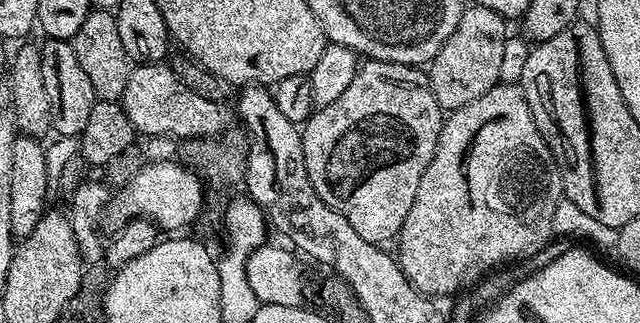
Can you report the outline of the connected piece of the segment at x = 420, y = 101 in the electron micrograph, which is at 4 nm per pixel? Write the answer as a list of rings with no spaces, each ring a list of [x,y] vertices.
[[[369,60],[366,65],[358,71],[347,90],[331,102],[331,106],[316,109],[305,121],[301,145],[307,178],[311,178],[315,194],[319,194],[331,210],[343,214],[343,218],[347,218],[359,233],[359,238],[384,245],[385,240],[392,236],[394,239],[400,233],[407,210],[411,210],[411,202],[415,202],[419,182],[437,149],[443,110],[429,89],[424,71],[407,64],[384,64],[382,60]]]

